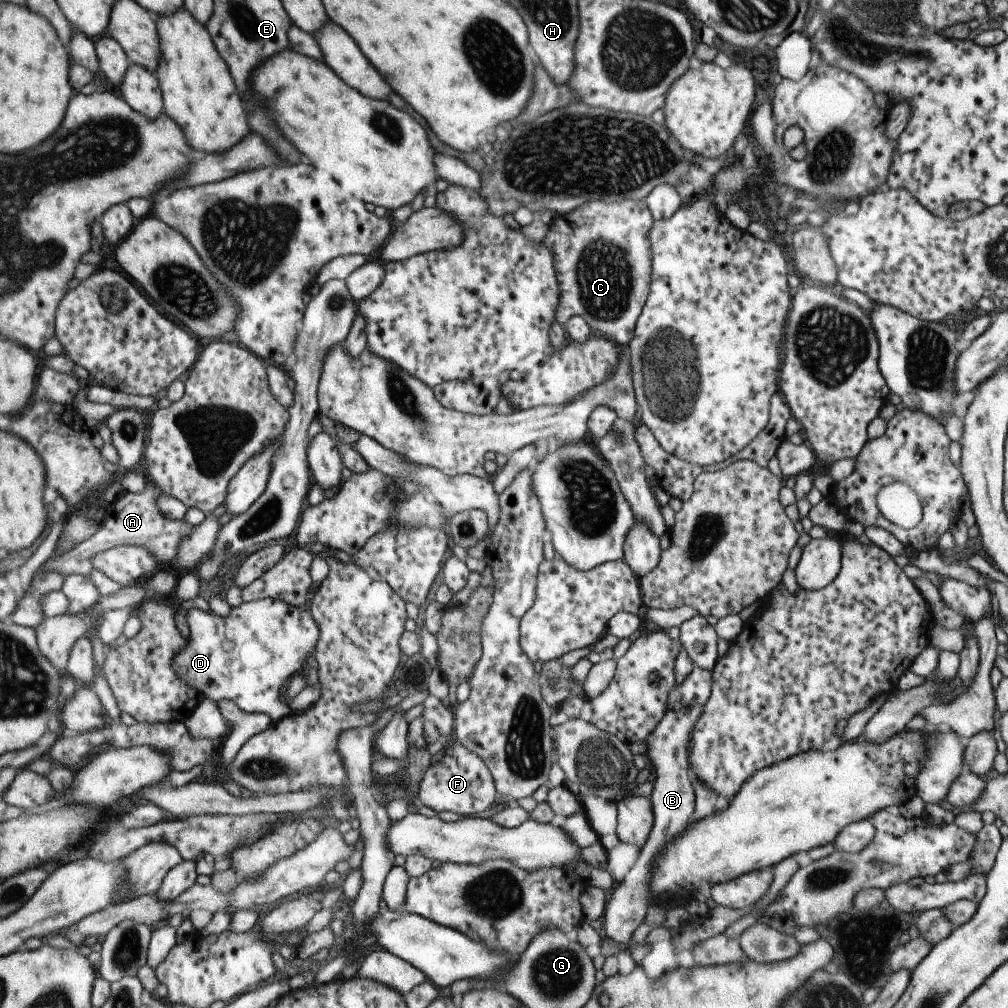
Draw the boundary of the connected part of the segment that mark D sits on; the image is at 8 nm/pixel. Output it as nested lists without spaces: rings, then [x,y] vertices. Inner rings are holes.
[[[265,598],[241,602],[236,608],[230,608],[229,615],[225,618],[216,616],[213,612],[205,613],[193,608],[189,610],[186,622],[188,638],[185,639],[184,650],[175,656],[172,667],[178,677],[183,679],[188,687],[192,687],[201,699],[210,699],[217,704],[219,700],[229,700],[239,706],[242,712],[263,712],[275,723],[289,714],[289,708],[279,700],[279,688],[287,678],[301,670],[307,656],[314,653],[318,640],[318,629],[307,609],[295,609],[282,601]]]

